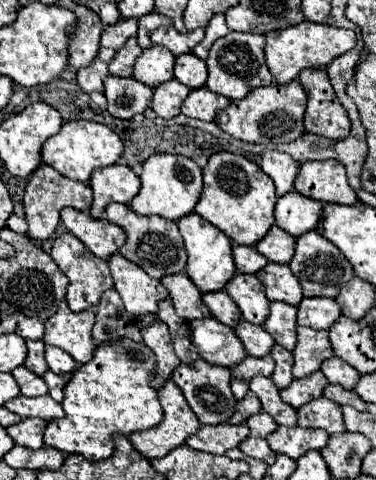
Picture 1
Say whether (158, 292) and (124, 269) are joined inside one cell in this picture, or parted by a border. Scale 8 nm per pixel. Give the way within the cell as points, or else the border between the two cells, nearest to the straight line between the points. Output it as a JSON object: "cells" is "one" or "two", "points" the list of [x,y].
{"cells":"one","points":[[157,293]]}

